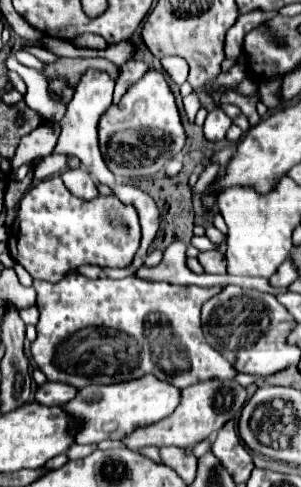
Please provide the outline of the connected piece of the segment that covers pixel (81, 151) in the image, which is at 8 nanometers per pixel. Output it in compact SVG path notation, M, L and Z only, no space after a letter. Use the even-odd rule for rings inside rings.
M98 68L86 70L75 88L74 96L68 104L64 118L60 120L62 134L54 148L54 154L76 156L82 162L82 166L90 172L92 178L96 178L98 182L110 184L110 186L114 182L114 174L104 164L100 148L98 148L98 120L106 112L106 108L112 104L112 94L114 94L114 80L108 76L106 70L98 70ZM90 82L92 82L92 86L90 86Z

